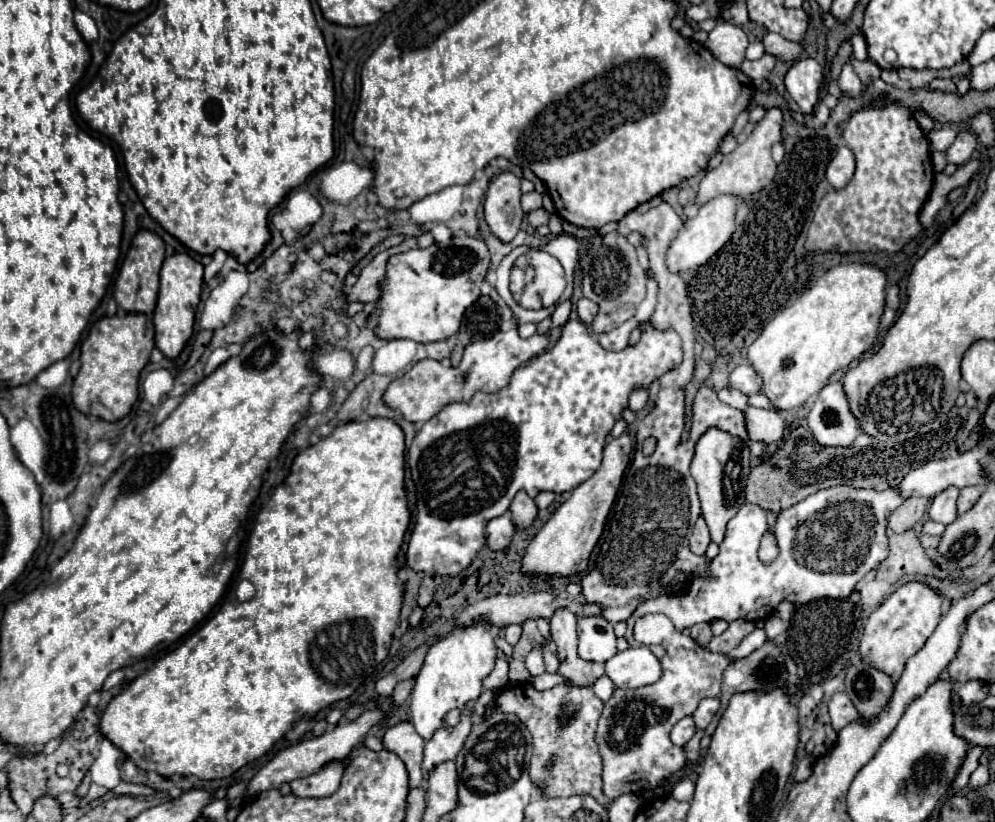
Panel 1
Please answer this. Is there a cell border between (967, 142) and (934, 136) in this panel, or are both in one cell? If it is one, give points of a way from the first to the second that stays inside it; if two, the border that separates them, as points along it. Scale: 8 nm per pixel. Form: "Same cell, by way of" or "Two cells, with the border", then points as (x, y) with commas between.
Two cells, with the border (946, 152), (947, 149), (949, 149), (949, 147), (954, 143), (954, 140), (956, 139), (956, 136), (958, 135), (959, 131)

